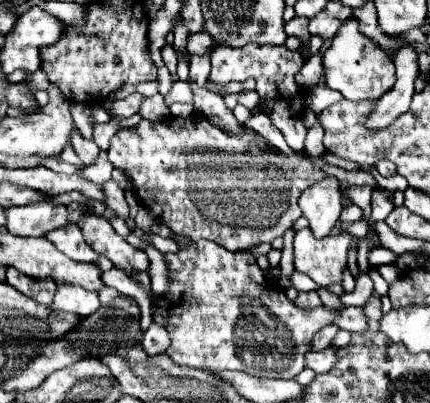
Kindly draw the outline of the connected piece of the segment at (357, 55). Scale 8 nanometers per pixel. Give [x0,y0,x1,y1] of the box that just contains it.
[323,16,395,102]

